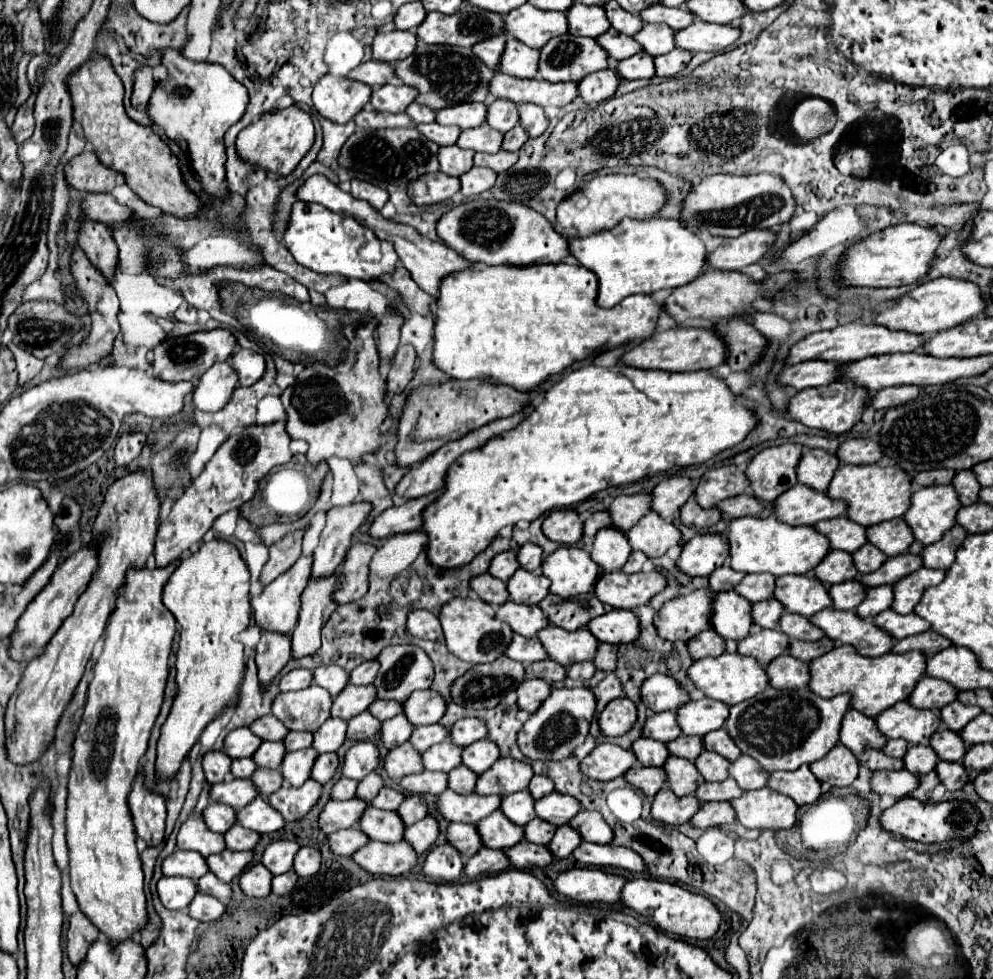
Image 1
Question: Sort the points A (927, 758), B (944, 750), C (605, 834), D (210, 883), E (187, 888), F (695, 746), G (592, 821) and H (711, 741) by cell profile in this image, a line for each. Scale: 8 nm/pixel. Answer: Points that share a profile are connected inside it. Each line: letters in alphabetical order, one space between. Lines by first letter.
A
B
C G
D
E
F
H

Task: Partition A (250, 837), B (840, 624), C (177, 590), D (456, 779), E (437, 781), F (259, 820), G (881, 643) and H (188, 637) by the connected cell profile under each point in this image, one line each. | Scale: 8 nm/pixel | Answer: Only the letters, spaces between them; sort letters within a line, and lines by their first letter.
A
B G
C H
D
E
F

